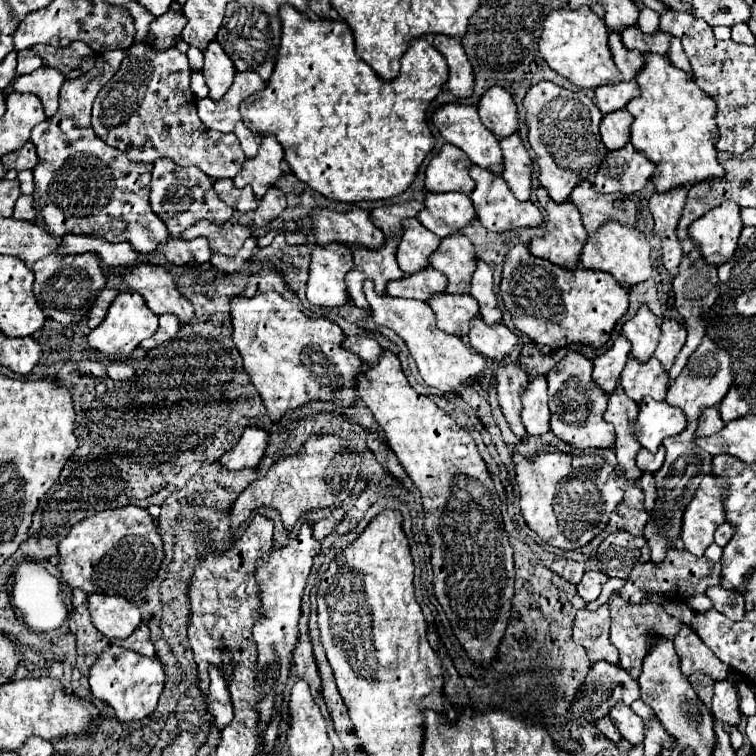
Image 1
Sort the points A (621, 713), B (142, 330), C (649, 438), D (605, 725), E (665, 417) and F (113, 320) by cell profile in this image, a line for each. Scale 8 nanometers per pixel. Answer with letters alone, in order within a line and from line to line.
A
B F
C E
D

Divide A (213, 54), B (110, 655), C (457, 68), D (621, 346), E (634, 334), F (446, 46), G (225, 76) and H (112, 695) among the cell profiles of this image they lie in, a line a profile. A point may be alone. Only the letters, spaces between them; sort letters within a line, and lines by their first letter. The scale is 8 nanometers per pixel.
A G
B H
C F
D
E

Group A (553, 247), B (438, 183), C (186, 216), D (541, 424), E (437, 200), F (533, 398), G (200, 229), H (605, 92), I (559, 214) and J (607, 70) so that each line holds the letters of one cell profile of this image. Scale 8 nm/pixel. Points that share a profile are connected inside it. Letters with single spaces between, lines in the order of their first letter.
A I
B
C
D F
E
G
H
J

